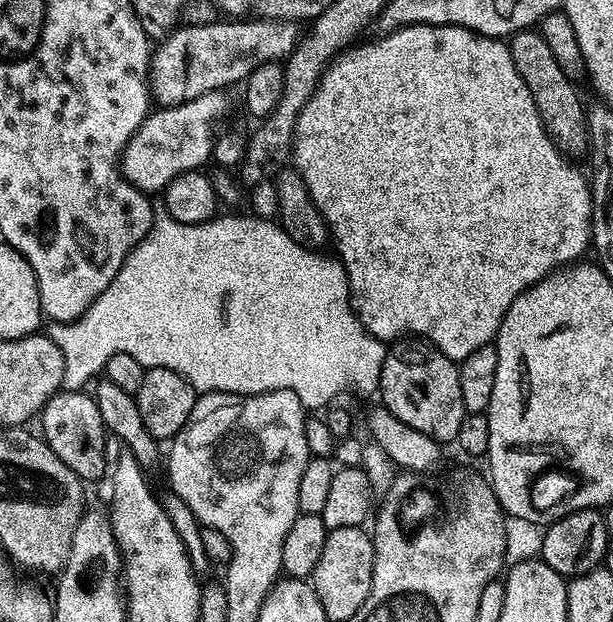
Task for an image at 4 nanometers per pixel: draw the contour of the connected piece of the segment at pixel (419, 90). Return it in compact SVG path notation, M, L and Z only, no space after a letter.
M412 25L383 34L381 38L379 43L366 43L363 47L356 48L355 51L347 49L341 52L323 71L322 80L318 82L317 89L314 90L311 99L298 115L294 131L292 163L302 174L304 185L308 185L308 193L312 197L316 209L320 209L320 213L330 229L332 243L338 246L339 256L337 255L337 258L340 260L342 268L346 270L346 276L350 282L350 305L358 320L362 322L362 328L372 337L383 341L394 341L409 333L411 336L421 337L437 351L447 355L449 359L461 361L475 349L480 349L486 343L495 342L500 325L504 321L512 301L516 301L516 297L520 297L520 293L527 291L533 283L539 283L545 275L551 275L553 271L565 268L567 265L577 264L585 256L582 254L588 251L592 243L590 238L590 185L584 171L582 175L580 168L573 167L566 160L569 158L563 154L558 144L546 131L546 126L542 123L540 113L536 109L536 101L532 101L532 93L528 93L528 85L524 85L524 77L520 77L520 73L516 73L516 65L512 65L510 48L502 39L491 39L488 35L477 35L474 31L452 25Z

